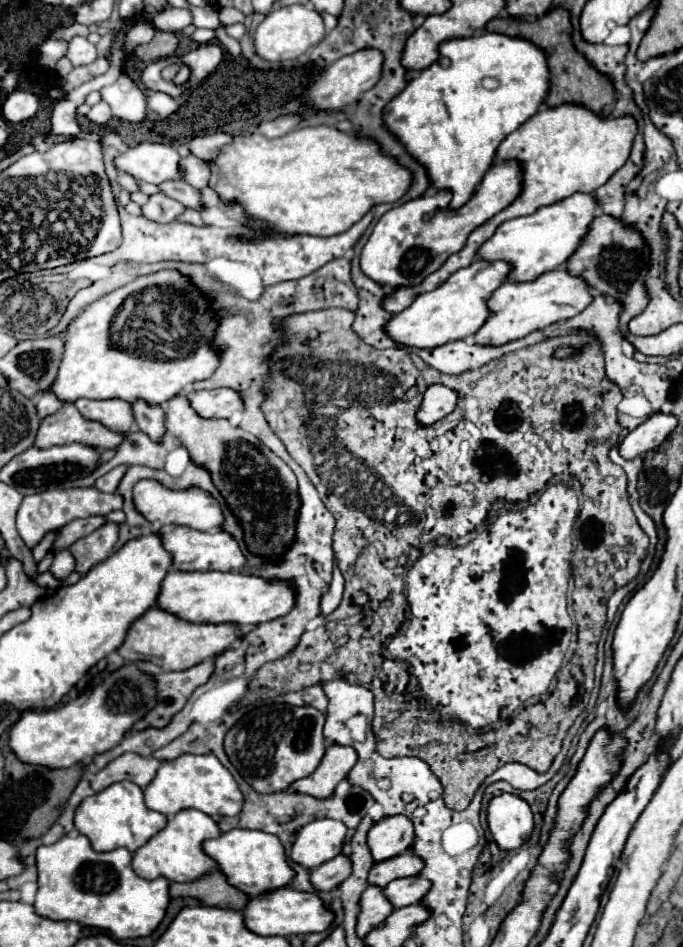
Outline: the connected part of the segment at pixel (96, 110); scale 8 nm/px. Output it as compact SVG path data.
M104 101L96 103L96 105L86 113L86 119L88 119L88 121L92 121L92 123L98 123L98 125L108 123L108 119L110 119L110 117L112 117L110 107L108 107Z

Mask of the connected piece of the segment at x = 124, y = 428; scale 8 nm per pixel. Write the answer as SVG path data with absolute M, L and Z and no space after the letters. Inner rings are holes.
M80 399L80 401L76 401L76 407L86 419L98 421L104 427L108 427L110 431L116 431L122 435L128 435L132 423L134 423L132 407L128 403L124 403L122 399L108 399L108 401Z

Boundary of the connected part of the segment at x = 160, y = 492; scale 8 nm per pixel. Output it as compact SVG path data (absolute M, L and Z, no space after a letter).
M144 479L134 485L132 501L134 501L134 507L138 509L138 513L144 515L150 523L160 521L162 525L182 525L182 527L190 527L196 531L210 531L210 529L220 527L220 523L224 519L220 505L208 493L196 491L196 487L186 489L186 491L170 491L156 481Z

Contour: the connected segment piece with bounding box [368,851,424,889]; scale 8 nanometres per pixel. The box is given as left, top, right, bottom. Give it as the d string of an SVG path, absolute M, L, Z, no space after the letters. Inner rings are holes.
M404 851L398 857L376 863L368 873L368 883L384 889L394 879L418 875L422 871L422 867L424 867L424 861L420 857L412 855L412 851Z

